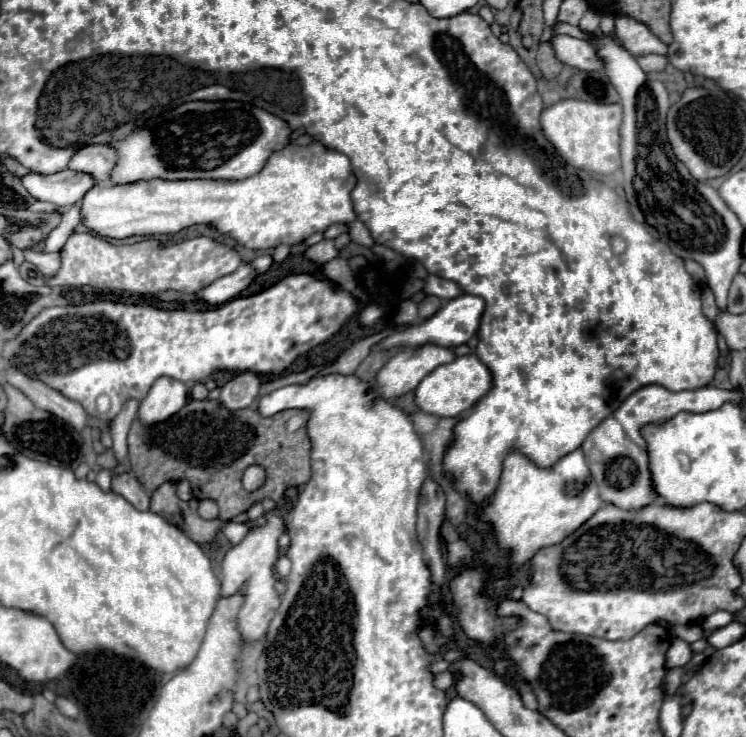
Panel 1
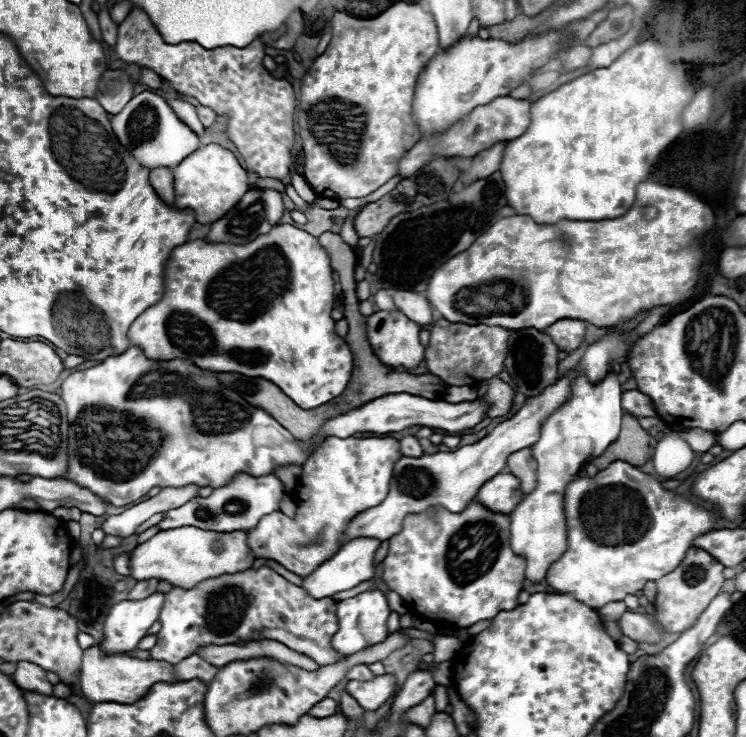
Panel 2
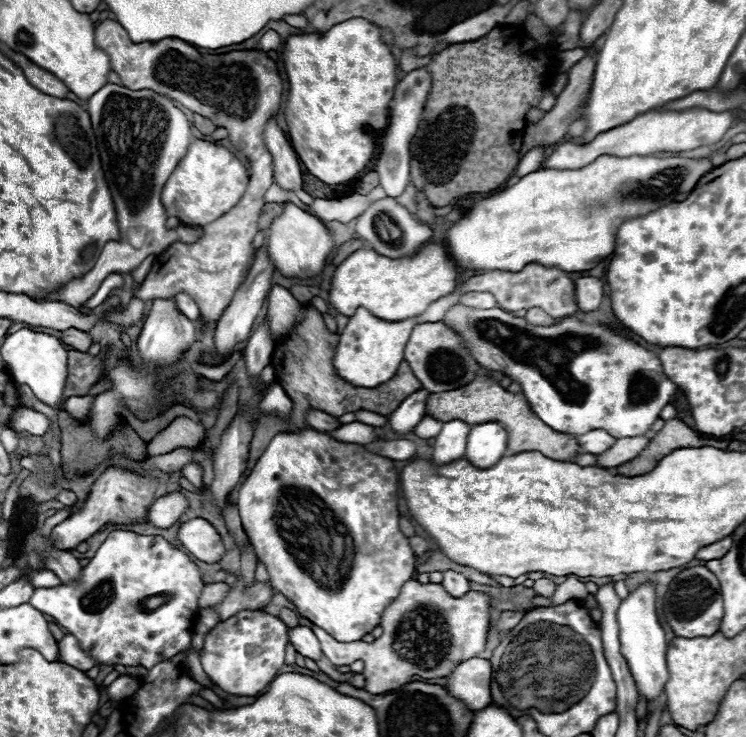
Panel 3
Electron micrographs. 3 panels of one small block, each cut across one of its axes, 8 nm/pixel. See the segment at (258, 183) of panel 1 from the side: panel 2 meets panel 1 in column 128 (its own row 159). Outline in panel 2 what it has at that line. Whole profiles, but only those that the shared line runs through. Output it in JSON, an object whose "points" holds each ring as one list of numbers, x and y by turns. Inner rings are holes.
{"points":[[206,144,200,146,196,152,186,156,174,170,174,192,176,208,190,208,194,210,194,216,200,224,212,224,218,218,222,218,232,206,236,206,242,196,248,192,248,174,236,160,236,156,218,146,218,144]]}

